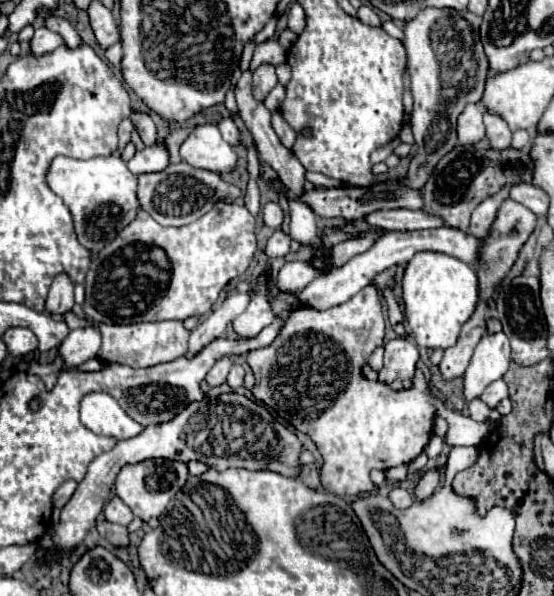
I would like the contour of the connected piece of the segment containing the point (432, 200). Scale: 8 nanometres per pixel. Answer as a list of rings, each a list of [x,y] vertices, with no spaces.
[[[485,144],[455,146],[449,154],[445,154],[439,160],[427,186],[423,188],[423,212],[443,218],[445,226],[449,228],[467,232],[471,210],[475,210],[475,206],[483,202],[483,198],[497,194],[505,182],[511,182],[511,184],[529,182],[531,172],[533,172],[533,166],[529,158],[529,146],[525,146],[523,150],[507,148],[501,152],[491,150]]]

